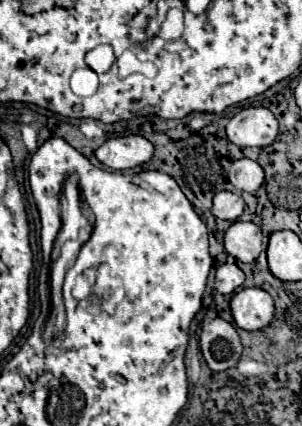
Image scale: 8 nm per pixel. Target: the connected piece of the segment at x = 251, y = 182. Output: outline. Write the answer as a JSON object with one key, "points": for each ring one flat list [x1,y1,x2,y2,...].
{"points":[[238,159,232,163,228,171,228,181,238,189,238,191,248,191,254,193,258,187,264,183,264,171,262,167,252,161,252,159]]}

